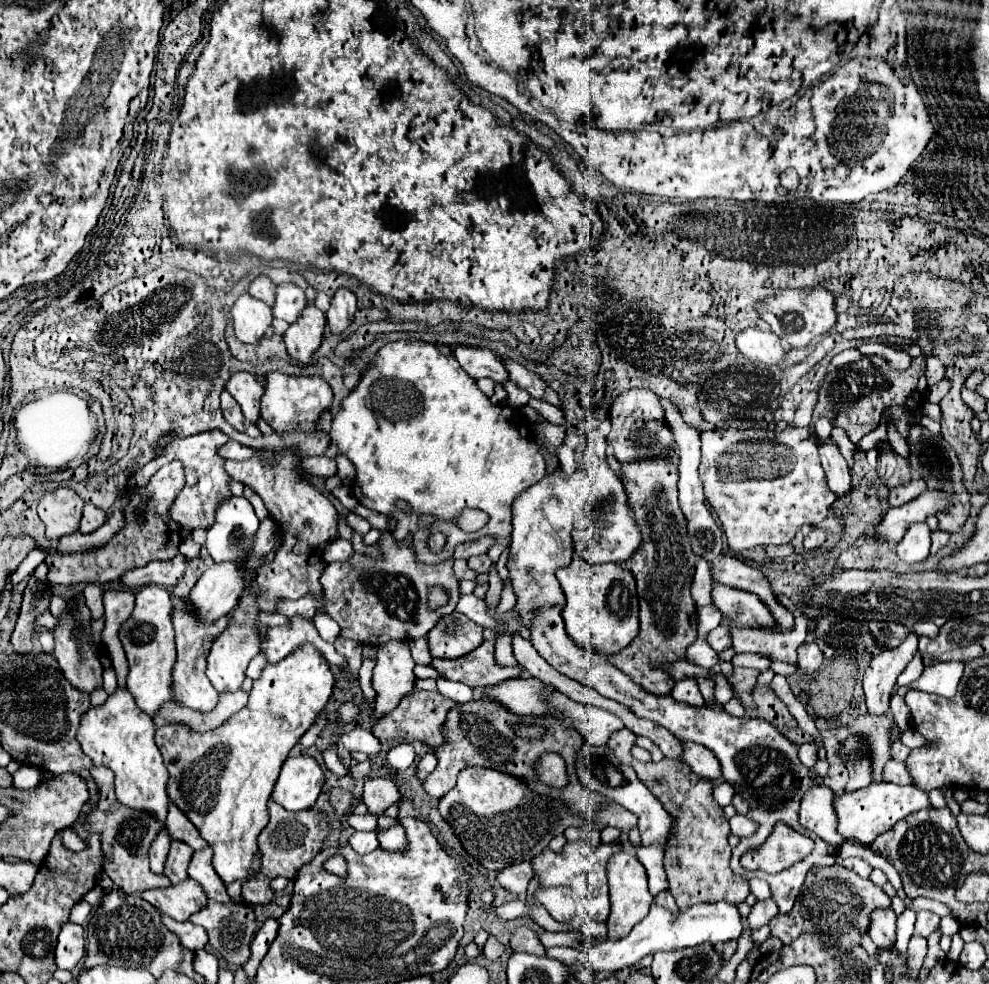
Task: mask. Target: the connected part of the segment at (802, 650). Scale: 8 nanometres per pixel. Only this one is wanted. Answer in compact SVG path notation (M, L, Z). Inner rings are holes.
M803 642L799 648L797 648L797 654L799 654L799 670L807 672L807 674L813 674L821 662L823 662L823 652L819 650L819 646L815 642Z

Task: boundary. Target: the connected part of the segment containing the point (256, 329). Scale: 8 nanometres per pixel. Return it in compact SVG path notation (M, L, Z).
M243 294L237 298L231 310L231 318L233 318L235 336L245 344L259 342L267 334L273 322L271 308L249 294Z

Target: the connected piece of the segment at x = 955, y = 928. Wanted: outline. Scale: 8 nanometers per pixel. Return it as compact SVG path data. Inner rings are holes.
M945 916L945 918L941 918L941 926L939 926L939 930L943 932L943 934L947 934L947 936L953 936L953 934L957 934L959 932L959 922L953 918L953 916Z

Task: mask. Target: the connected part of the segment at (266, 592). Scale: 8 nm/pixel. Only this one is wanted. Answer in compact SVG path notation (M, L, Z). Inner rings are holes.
M257 452L251 460L227 460L225 464L225 470L233 480L255 488L255 492L263 498L269 516L281 526L283 542L275 550L271 564L263 564L263 572L257 576L257 586L263 590L259 596L259 608L267 614L275 614L281 600L297 600L305 594L323 596L323 586L319 584L323 568L327 566L323 554L339 538L339 514L335 506L293 470L297 462L299 458L293 452ZM269 456L277 460L275 468L265 468L261 464L261 460Z

